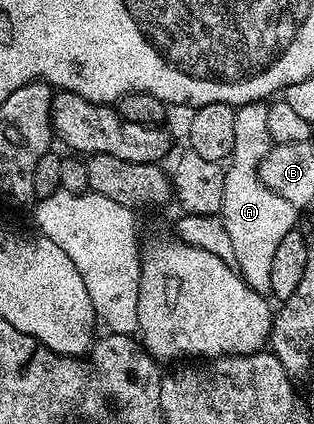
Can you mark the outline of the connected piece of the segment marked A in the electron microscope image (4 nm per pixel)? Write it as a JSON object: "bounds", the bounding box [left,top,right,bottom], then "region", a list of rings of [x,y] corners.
{"bounds":[221,102,297,294],"region":[[[259,102],[241,104],[235,108],[237,138],[225,168],[221,211],[225,230],[229,230],[229,242],[233,242],[234,267],[250,288],[264,294],[271,291],[270,267],[277,244],[297,224],[294,206],[259,180],[259,164],[273,147],[266,116],[267,108]]]}

